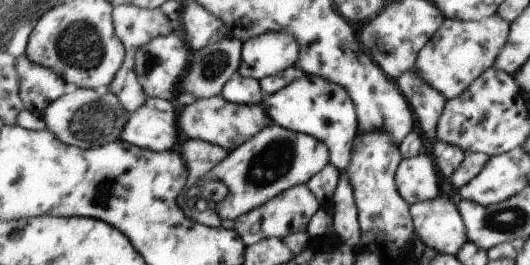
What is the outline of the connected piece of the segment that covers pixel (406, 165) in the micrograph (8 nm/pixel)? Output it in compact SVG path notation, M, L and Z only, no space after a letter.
M417 155L401 161L397 169L399 195L413 207L413 203L429 201L439 197L437 169L427 155Z

